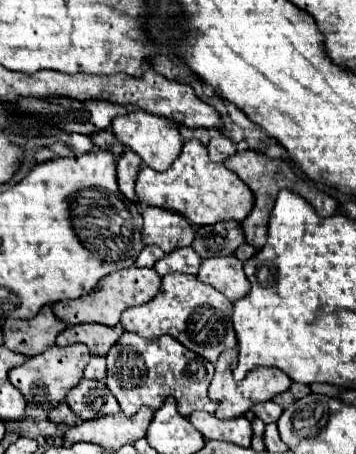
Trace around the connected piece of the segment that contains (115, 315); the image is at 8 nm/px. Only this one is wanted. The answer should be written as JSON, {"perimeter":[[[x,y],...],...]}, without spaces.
{"perimeter":[[[128,267],[128,269],[120,269],[120,271],[104,277],[96,285],[96,289],[92,289],[88,295],[80,297],[80,299],[70,299],[70,301],[56,303],[54,305],[54,315],[68,325],[102,323],[102,325],[108,325],[108,327],[116,327],[120,323],[120,315],[124,313],[124,309],[148,303],[150,299],[156,297],[158,289],[160,289],[160,275],[154,269]]]}

